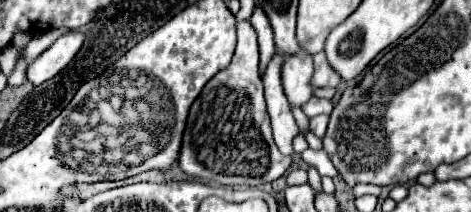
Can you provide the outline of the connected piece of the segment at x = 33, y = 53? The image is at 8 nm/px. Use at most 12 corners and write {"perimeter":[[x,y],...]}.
{"perimeter":[[56,28],[44,32],[42,38],[32,38],[22,58],[36,60],[60,34],[70,30]]}

